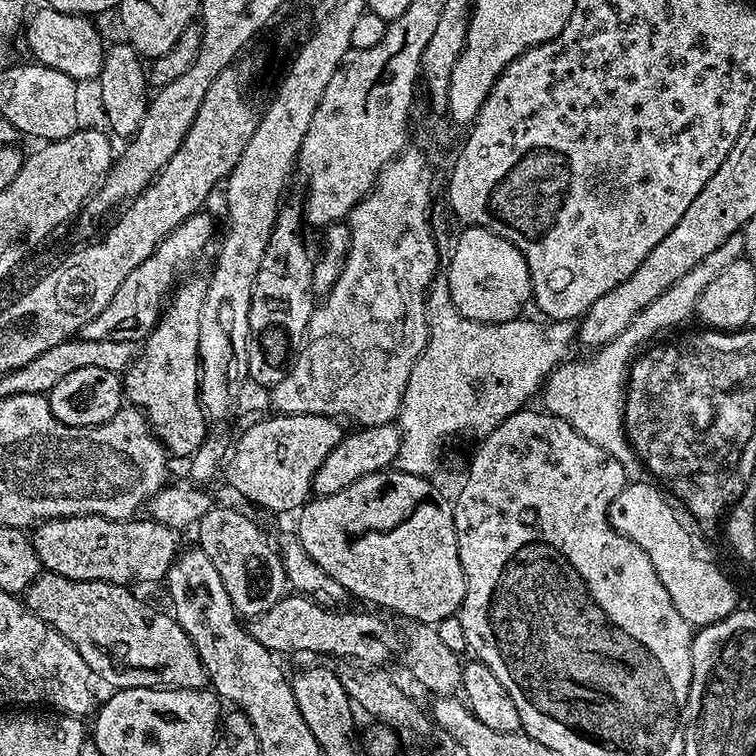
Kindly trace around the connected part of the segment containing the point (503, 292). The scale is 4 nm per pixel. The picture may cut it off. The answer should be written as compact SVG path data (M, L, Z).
M468 226L463 231L452 248L452 257L448 260L446 287L454 306L460 314L472 320L495 322L517 319L521 315L520 307L526 302L529 303L532 294L530 274L522 254L513 244L485 228Z

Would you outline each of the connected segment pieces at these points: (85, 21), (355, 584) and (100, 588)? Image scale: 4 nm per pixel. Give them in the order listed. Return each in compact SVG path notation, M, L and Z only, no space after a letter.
M47 6L41 8L41 12L33 14L29 24L27 21L22 32L22 40L24 36L32 51L31 59L37 64L66 74L74 81L95 81L100 75L106 44L105 41L100 41L100 32L92 25L93 21L86 16L71 16Z
M385 470L383 472L375 472L366 478L358 478L358 482L354 482L350 486L346 486L346 490L338 490L338 494L330 494L329 496L316 496L309 499L304 507L299 509L298 517L300 521L296 524L295 535L300 541L300 545L304 547L304 553L316 563L323 572L328 574L334 582L338 582L343 586L345 593L349 597L357 596L360 600L369 600L377 609L389 608L392 612L397 612L400 616L405 616L408 622L418 624L435 625L442 622L442 618L450 618L459 613L464 595L466 594L466 578L462 570L462 562L458 558L458 538L454 530L454 514L452 513L452 504L444 501L440 497L438 489L432 485L431 479L415 476L414 474L396 472L393 470Z
M47 570L41 571L38 578L34 578L34 582L22 593L22 603L31 612L37 616L42 622L46 622L58 634L62 634L62 638L66 638L66 642L70 642L74 646L74 650L78 650L78 654L82 654L82 658L86 662L86 666L92 672L93 677L105 680L108 684L113 684L113 689L122 688L204 688L208 684L208 675L198 658L198 652L194 650L194 644L190 642L190 638L182 626L178 626L176 617L167 611L159 612L156 608L151 608L144 600L139 600L135 596L131 587L123 584L111 584L110 582L102 582L101 580L71 580L62 574L54 574Z

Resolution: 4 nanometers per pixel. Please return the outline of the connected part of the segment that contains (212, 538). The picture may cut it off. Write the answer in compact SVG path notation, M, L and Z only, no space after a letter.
M209 507L207 514L198 521L200 540L198 547L214 562L214 570L230 594L236 615L251 618L266 614L286 594L288 579L279 551L268 541L268 536L247 516L236 508Z

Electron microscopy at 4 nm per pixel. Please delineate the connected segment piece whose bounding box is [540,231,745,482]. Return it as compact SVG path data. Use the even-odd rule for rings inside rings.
M743 231L728 236L717 250L708 254L698 262L693 270L687 271L682 278L678 278L667 290L650 302L642 311L634 316L622 332L595 349L586 360L565 361L548 375L543 383L540 397L543 409L553 416L562 417L568 421L578 433L588 442L594 442L606 450L618 462L622 462L622 470L629 482L640 482L645 479L646 468L641 457L637 456L624 431L624 397L625 386L628 381L628 372L640 349L643 349L652 338L680 323L695 313L698 298L702 291L726 267L743 257L744 247L740 240L744 237Z

